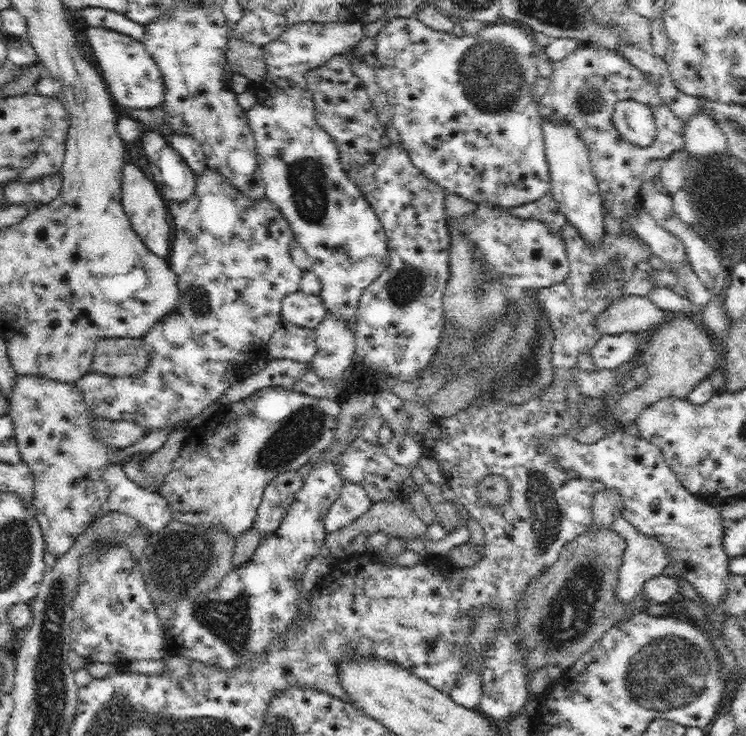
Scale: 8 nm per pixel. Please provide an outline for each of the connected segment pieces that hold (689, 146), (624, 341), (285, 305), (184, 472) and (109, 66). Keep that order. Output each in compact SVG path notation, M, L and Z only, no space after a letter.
M704 111L693 114L684 124L684 151L696 157L728 153L727 138L716 119Z
M647 333L603 334L591 350L595 370L616 370L640 354L647 340Z
M300 290L287 294L281 304L283 320L311 329L320 324L326 312L327 308L321 297L307 295Z
M282 387L261 388L234 404L222 407L205 424L191 431L184 448L160 488L159 494L172 509L172 518L201 528L223 528L234 540L252 528L266 486L282 472L302 470L317 454L326 451L335 438L339 402L314 398Z
M94 27L86 30L88 42L92 52L102 68L102 76L107 83L108 90L118 104L128 108L152 109L163 103L166 83L162 79L162 72L152 55L138 39L134 39L120 31Z

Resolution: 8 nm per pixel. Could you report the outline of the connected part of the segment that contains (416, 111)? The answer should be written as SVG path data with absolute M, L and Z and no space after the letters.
M416 15L410 18L394 18L388 21L375 36L377 61L374 66L378 85L386 93L387 101L392 105L392 124L398 130L400 144L409 152L410 158L416 167L422 169L426 178L444 187L450 193L456 193L464 199L475 203L488 203L509 209L513 206L522 206L527 202L536 202L538 198L551 194L550 169L545 157L545 144L541 127L541 113L539 101L534 100L534 84L539 78L536 69L534 53L537 50L535 41L523 29L513 25L484 25L478 34L458 37L452 32L440 32L420 22Z

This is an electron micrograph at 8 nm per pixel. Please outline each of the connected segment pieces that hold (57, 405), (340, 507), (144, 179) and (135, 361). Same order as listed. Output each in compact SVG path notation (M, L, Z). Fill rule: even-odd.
M27 374L24 376L16 375L16 380L14 383L14 388L9 396L9 414L7 415L10 419L13 420L13 428L15 433L15 440L17 441L17 446L21 455L21 461L24 462L30 469L32 469L32 474L34 476L34 492L32 505L36 509L36 520L39 522L41 531L43 532L45 538L45 547L47 547L48 552L56 558L56 560L63 558L64 554L68 553L68 550L76 542L76 538L84 532L84 530L92 522L93 518L98 515L102 509L105 508L106 502L108 502L108 487L104 483L104 474L103 470L108 466L114 463L113 456L116 449L104 445L102 441L98 441L98 438L94 437L94 419L104 418L96 417L94 413L88 408L88 405L84 402L84 399L81 397L80 391L77 389L77 386L74 382L60 382L52 380L51 378L42 376L42 375L31 375Z
M344 481L340 497L336 498L336 502L332 503L328 508L328 514L324 517L325 531L331 533L347 527L352 521L368 512L373 503L364 487Z
M126 164L122 168L122 206L124 213L128 216L132 228L143 240L148 250L157 254L160 258L167 258L170 252L170 224L167 218L166 200L160 194L156 183L149 175L144 173L136 164Z
M106 338L96 343L91 370L101 375L130 377L142 374L149 362L141 338Z

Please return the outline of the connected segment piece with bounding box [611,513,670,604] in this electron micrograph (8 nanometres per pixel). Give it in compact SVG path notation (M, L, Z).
M616 513L611 526L617 534L625 540L626 550L623 555L623 562L619 569L618 584L616 588L617 601L628 604L632 602L637 594L642 593L642 588L646 580L666 574L670 569L670 555L668 549L653 536L642 534L637 528L634 528L620 513Z

